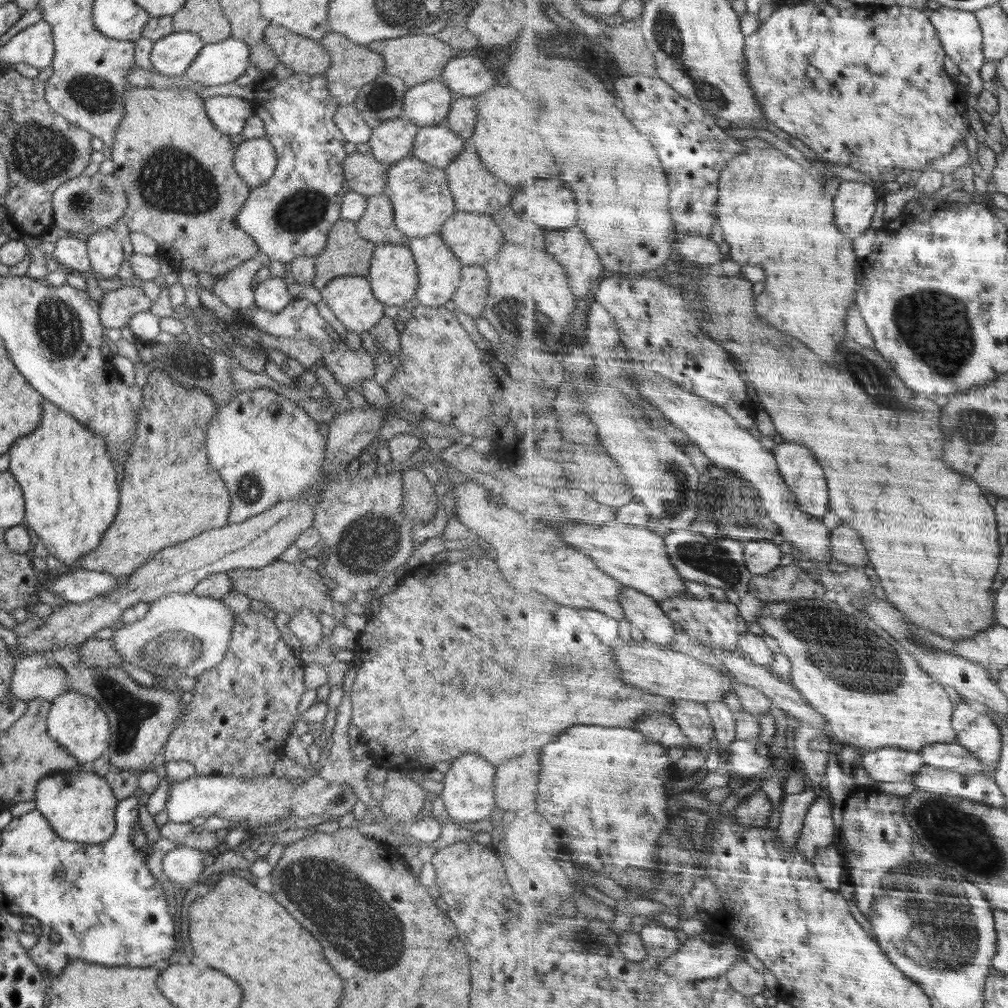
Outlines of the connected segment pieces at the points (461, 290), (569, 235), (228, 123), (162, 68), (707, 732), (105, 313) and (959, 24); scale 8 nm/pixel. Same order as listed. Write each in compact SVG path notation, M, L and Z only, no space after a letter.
M466 265L462 268L461 284L454 291L450 306L473 319L483 315L489 296L489 278L483 265Z
M570 228L566 232L564 229L548 230L546 248L556 260L566 265L570 286L578 299L596 291L607 268L592 240L582 232L582 228Z
M210 96L204 99L210 122L227 135L242 134L246 120L254 116L253 102L235 96Z
M172 32L154 41L150 62L156 72L168 76L184 75L206 42L193 32Z
M674 698L674 718L696 749L706 751L717 730L707 704Z
M123 286L113 291L105 291L98 302L100 323L106 328L120 328L128 325L130 318L138 312L150 311L153 300L144 293L142 287Z
M942 6L937 9L931 16L931 21L938 29L944 48L949 53L949 57L956 63L960 70L966 74L971 81L967 91L969 92L969 114L970 124L977 134L977 140L980 144L989 143L989 138L984 129L984 121L978 114L978 98L985 90L985 82L982 80L982 66L987 61L985 55L985 33L983 32L981 21L974 12L958 10L949 6Z

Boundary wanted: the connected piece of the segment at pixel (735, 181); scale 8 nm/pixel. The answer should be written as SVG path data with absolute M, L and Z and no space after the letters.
M754 148L749 149L748 152L740 154L738 159L735 159L726 170L723 171L720 180L720 200L717 204L719 224L723 229L724 239L730 246L732 246L732 258L740 264L752 264L752 266L760 266L768 272L770 276L770 286L766 292L766 302L774 302L774 304L760 304L762 298L756 304L756 310L760 314L760 318L764 318L764 322L770 322L774 328L786 332L788 336L794 336L798 340L802 340L804 344L808 344L814 352L818 352L826 362L834 362L836 364L836 356L838 350L842 346L842 342L849 336L848 332L848 316L850 316L850 308L857 302L858 291L861 290L861 285L858 284L858 273L861 269L861 260L856 255L856 248L854 248L854 237L848 238L838 226L836 226L836 210L834 210L835 197L828 194L824 180L816 180L810 170L806 170L802 164L798 164L796 160L789 158L783 151L777 148Z

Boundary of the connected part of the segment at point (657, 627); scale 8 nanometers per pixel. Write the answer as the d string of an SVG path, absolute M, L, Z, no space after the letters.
M628 587L620 596L626 616L643 631L647 641L671 647L678 638L677 622L666 614L660 602L641 590Z

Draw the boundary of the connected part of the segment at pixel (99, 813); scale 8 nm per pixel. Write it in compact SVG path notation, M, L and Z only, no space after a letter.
M90 770L54 772L36 786L35 808L46 817L57 836L79 844L103 844L116 831L117 798L106 779Z

